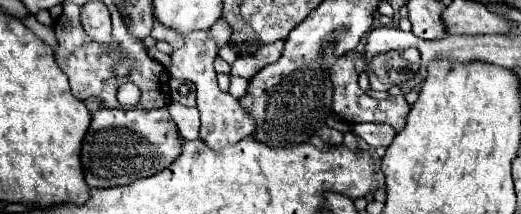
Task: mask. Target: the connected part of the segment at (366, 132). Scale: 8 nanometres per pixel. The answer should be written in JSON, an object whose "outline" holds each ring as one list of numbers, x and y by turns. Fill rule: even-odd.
{"outline":[[354,124,352,132,374,148,376,146,384,146,384,148,390,146,396,136,396,132,392,132,392,128,386,124]]}

